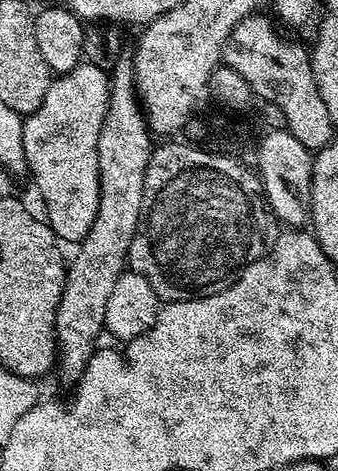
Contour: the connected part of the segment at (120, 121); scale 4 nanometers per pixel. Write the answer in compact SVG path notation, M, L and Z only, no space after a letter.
M123 58L113 67L109 77L109 109L105 115L105 121L101 127L99 142L97 143L99 184L101 186L99 210L91 230L76 245L77 253L74 254L73 260L71 256L68 261L63 294L59 300L57 317L55 318L55 330L57 331L55 372L56 375L61 375L62 382L69 384L68 386L76 385L87 366L87 362L91 362L93 353L97 351L97 339L100 332L105 330L107 301L111 299L111 294L115 290L115 282L119 282L121 275L127 271L131 242L137 233L137 227L141 221L141 211L143 210L143 182L154 147L155 140L151 135L149 121L145 118L137 94L132 59Z

